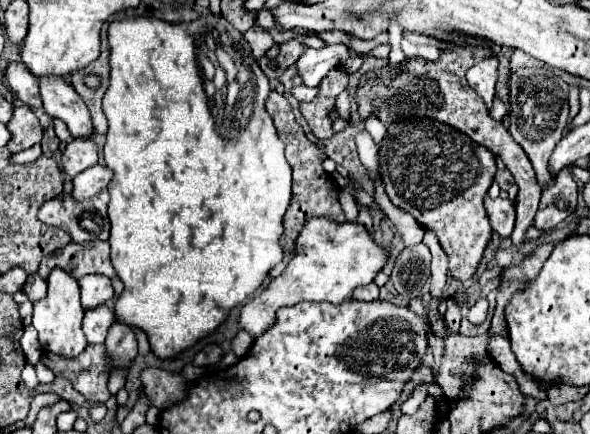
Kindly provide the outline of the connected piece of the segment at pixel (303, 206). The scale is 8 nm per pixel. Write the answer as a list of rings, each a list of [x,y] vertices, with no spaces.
[[[270,92],[268,100],[266,100],[266,112],[272,116],[274,126],[278,130],[278,136],[286,144],[286,160],[292,166],[292,202],[290,202],[288,214],[284,216],[284,234],[282,234],[284,260],[270,270],[270,276],[276,278],[288,266],[288,262],[294,258],[294,242],[296,242],[296,238],[298,238],[298,234],[304,228],[308,218],[324,216],[324,218],[332,218],[334,222],[344,222],[346,218],[344,218],[344,212],[338,204],[338,186],[334,184],[334,180],[322,168],[322,162],[324,162],[326,156],[320,152],[320,148],[316,148],[304,136],[302,128],[294,120],[294,114],[290,110],[288,100],[280,92]]]

